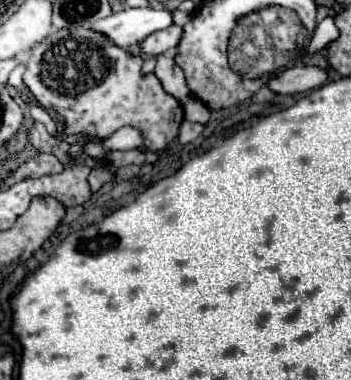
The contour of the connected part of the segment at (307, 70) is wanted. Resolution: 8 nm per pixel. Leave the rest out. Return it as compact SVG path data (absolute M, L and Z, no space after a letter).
M291 67L285 69L279 77L271 77L269 89L275 93L303 93L315 87L321 87L327 81L327 69L321 67Z

